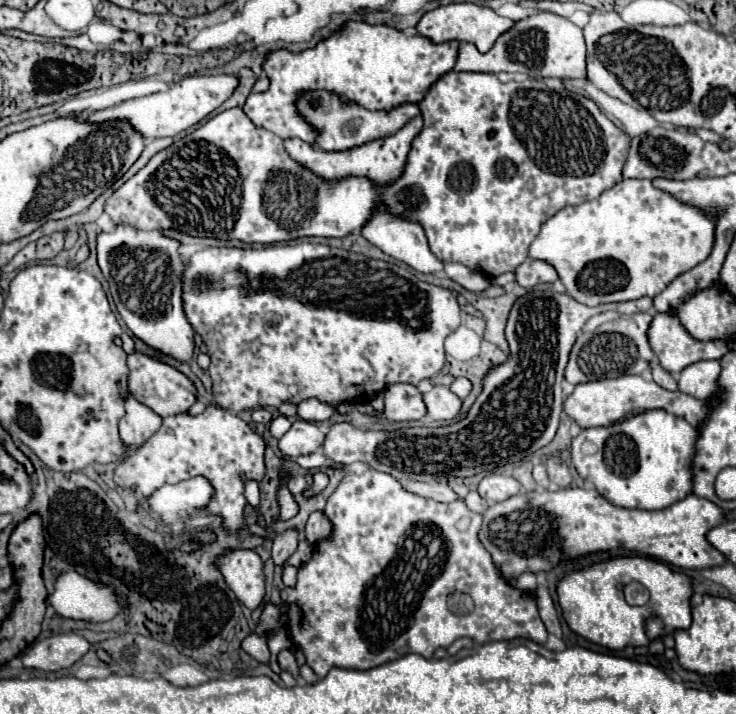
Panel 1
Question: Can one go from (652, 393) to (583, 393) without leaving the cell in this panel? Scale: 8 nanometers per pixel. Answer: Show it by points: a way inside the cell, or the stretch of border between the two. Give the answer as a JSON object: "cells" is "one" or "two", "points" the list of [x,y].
{"cells":"one","points":[[626,387],[617,394]]}

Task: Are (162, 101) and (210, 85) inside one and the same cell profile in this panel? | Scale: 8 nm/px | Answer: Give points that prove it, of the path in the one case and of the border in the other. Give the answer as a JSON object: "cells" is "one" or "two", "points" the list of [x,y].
{"cells":"one","points":[[188,93]]}

